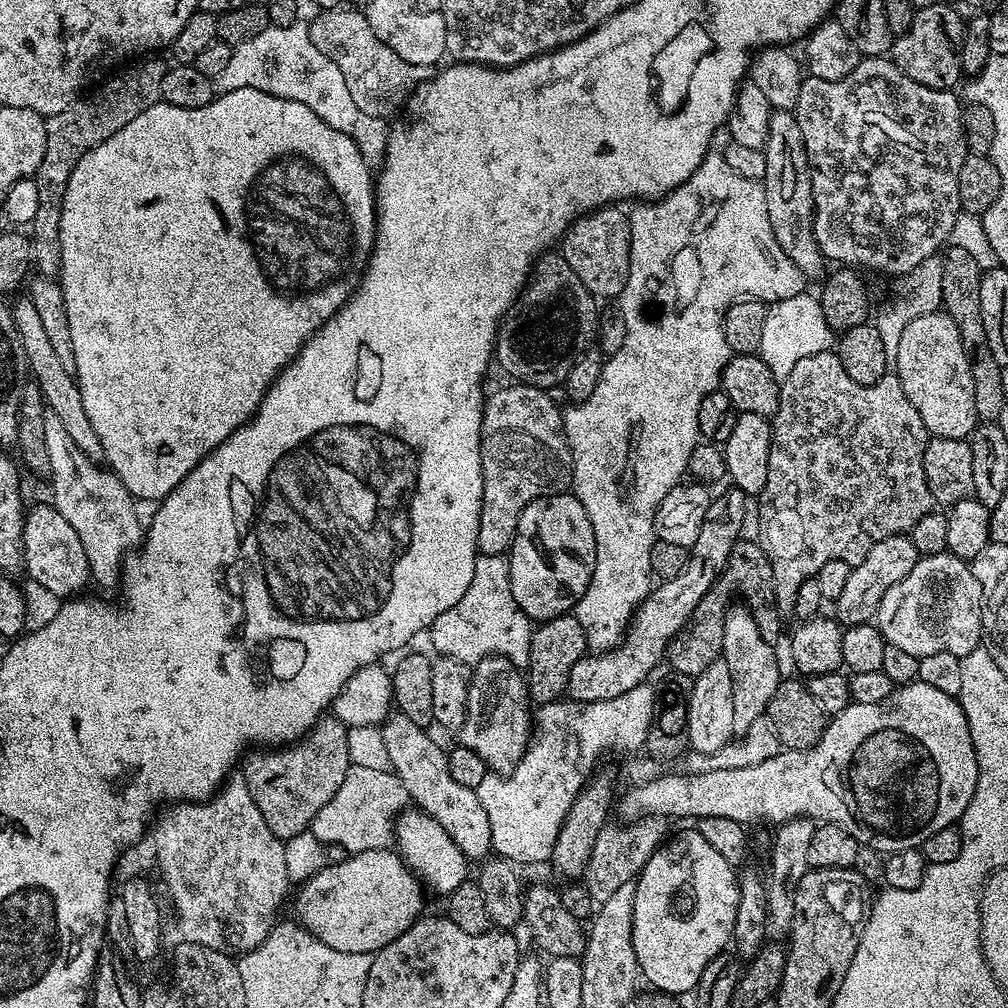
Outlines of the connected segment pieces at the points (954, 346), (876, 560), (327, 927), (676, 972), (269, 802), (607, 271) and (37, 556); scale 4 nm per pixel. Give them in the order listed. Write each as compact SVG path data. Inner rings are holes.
M937 310L930 314L922 314L914 318L914 322L906 326L906 330L902 330L902 338L898 338L898 358L894 365L894 375L899 378L902 390L906 390L906 398L910 398L914 410L918 410L918 418L922 418L929 434L959 440L968 440L971 437L978 423L974 410L972 361L962 346L962 334L958 334L954 318L950 318L947 312Z
M911 535L882 538L882 542L878 542L872 547L870 554L866 554L866 558L862 558L862 562L853 567L845 589L834 602L835 619L844 626L869 623L875 617L882 598L886 598L886 590L890 590L890 586L902 582L902 578L906 578L906 574L910 574L910 570L914 570L914 566L921 558Z
M391 847L365 848L345 855L344 860L325 863L318 874L299 885L296 896L296 916L302 927L317 936L330 950L342 950L346 954L378 953L398 934L406 934L415 920L420 919L424 908L426 888L419 876L404 863L403 857Z
M700 831L680 832L674 836L661 843L634 880L634 954L638 954L641 977L645 981L648 979L655 991L665 994L691 993L698 978L702 978L706 965L729 947L740 893L737 869L726 862L726 858L722 858L722 854L718 854L718 850L714 850L706 838L702 838Z
M325 714L316 721L315 726L302 739L287 746L272 746L267 750L252 750L243 757L242 775L258 810L262 810L262 818L266 818L266 826L282 841L294 838L298 834L309 831L322 806L338 794L338 786L346 782L348 769L352 767L350 750L346 746L347 726L338 717Z
M620 206L595 208L579 216L562 237L562 255L570 262L570 270L578 274L582 286L591 296L618 298L630 274L630 222L628 212Z
M51 503L36 504L27 509L24 516L24 539L23 539L23 571L28 571L28 576L40 588L45 588L52 596L59 598L76 598L85 591L84 588L90 584L90 573L88 571L88 559L86 550L82 550L82 538L78 538L78 530L62 518L62 514Z

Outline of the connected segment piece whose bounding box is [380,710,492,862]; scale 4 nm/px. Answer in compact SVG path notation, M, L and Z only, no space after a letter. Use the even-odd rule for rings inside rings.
M398 710L384 721L380 733L386 742L391 771L395 772L402 786L406 786L409 801L446 830L469 862L483 861L492 852L490 822L486 819L486 810L482 810L482 802L478 802L475 788L462 786L450 775L448 752L440 749L425 729L410 722L410 718Z

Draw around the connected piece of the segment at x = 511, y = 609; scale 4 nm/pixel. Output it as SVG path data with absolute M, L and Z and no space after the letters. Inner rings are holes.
M477 555L474 576L458 602L435 619L428 630L436 651L443 657L474 666L488 656L506 657L519 668L527 667L532 621L514 602L510 589L509 562L505 555Z

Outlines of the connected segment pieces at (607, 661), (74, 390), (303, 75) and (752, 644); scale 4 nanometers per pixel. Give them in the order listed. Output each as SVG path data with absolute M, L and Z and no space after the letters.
M727 490L721 496L717 495L712 504L706 510L706 518L702 518L702 530L698 530L698 539L695 540L694 546L688 549L686 566L682 566L680 571L673 580L660 580L649 592L647 598L636 607L632 613L632 622L627 632L624 633L624 643L619 648L612 648L609 652L599 654L586 654L578 662L574 662L570 670L568 679L568 690L566 693L569 701L578 704L597 704L603 700L613 700L630 690L634 690L639 684L645 683L649 679L648 675L656 668L656 663L665 659L668 643L679 634L682 626L694 614L694 606L706 598L706 594L715 584L718 583L720 573L728 567L728 560L732 556L732 548L736 541L741 539L744 528L744 519L748 516L748 504L743 492Z
M20 298L20 300L14 302L11 301L10 307L14 330L18 330L20 335L24 360L28 363L31 379L38 385L40 393L44 396L47 409L51 412L51 415L61 419L62 426L70 434L70 438L78 446L78 450L82 450L82 454L86 454L91 460L103 461L102 442L98 442L98 433L94 431L94 426L90 426L90 418L86 418L86 406L82 406L82 394L80 393L80 387L76 385L75 375L68 372L66 366L62 366L57 352L55 352L48 339L46 329L42 326L34 302L30 302L26 298Z
M297 22L287 27L269 27L262 30L255 38L235 45L230 54L230 62L222 69L222 74L214 78L217 93L253 88L274 94L278 98L286 98L294 102L302 102L302 106L310 106L326 126L334 126L334 130L342 130L362 150L362 158L369 162L380 162L384 159L384 151L388 145L389 125L379 116L362 114L358 106L354 106L354 98L350 98L350 90L346 90L346 78L342 78L342 70L310 42L308 24Z
M747 606L729 607L722 634L722 659L730 666L730 682L734 686L734 733L743 734L759 716L768 711L770 698L782 679L776 648L758 630L758 622Z

